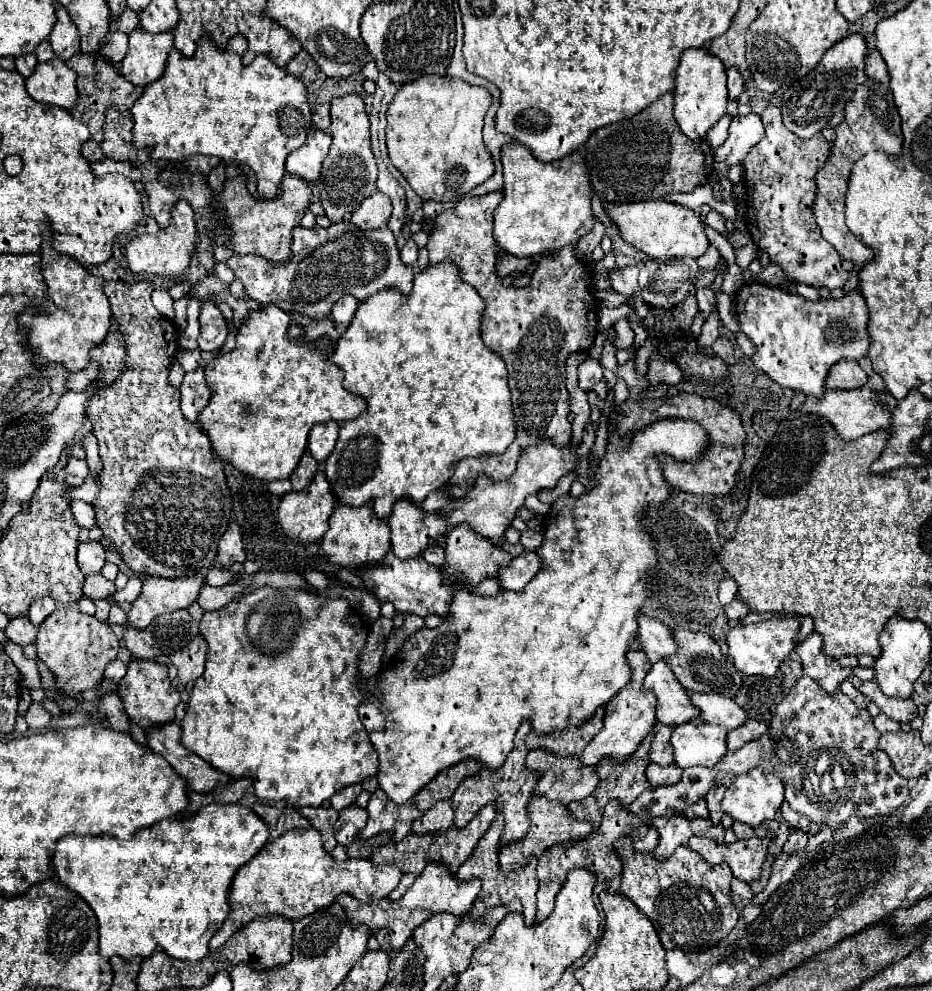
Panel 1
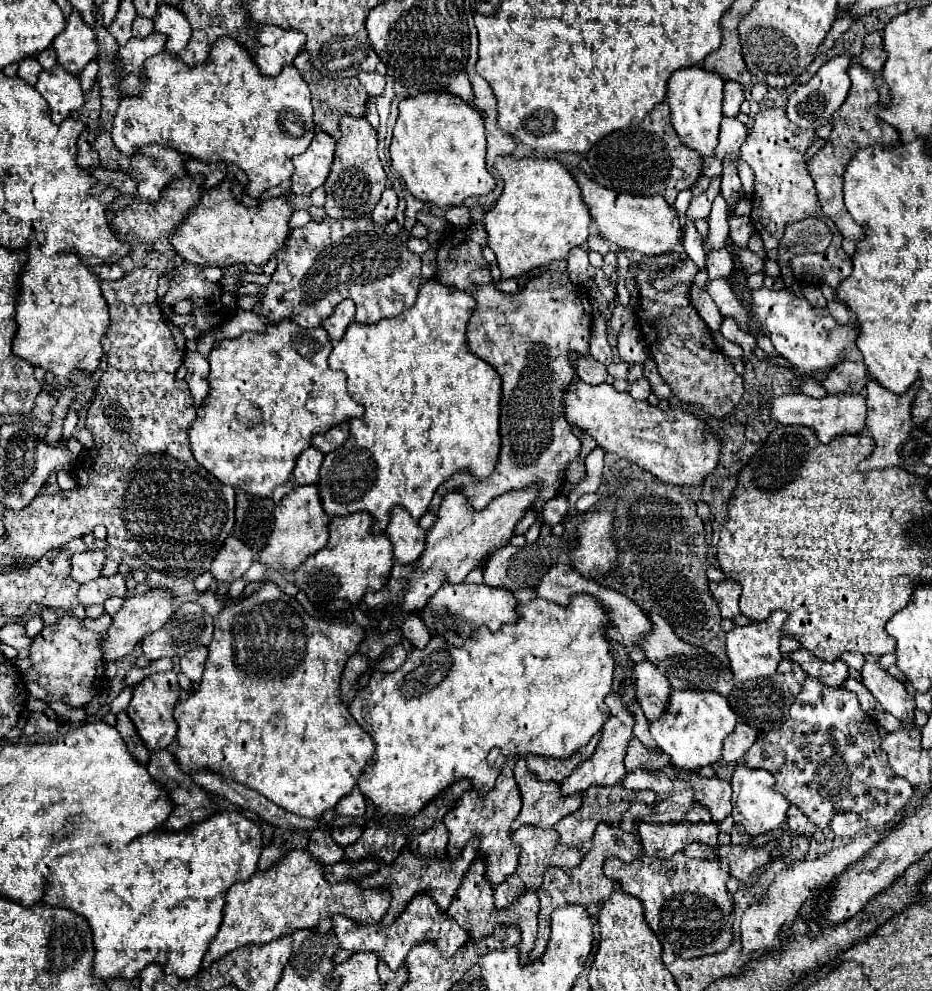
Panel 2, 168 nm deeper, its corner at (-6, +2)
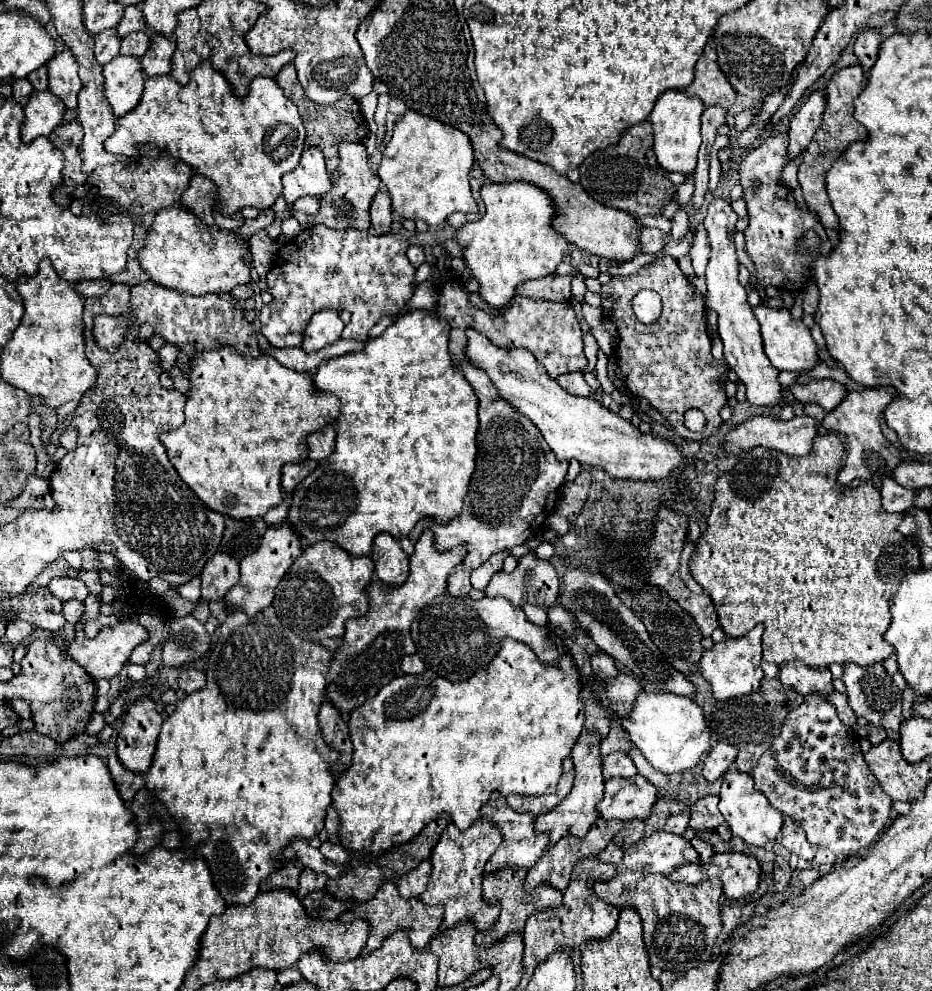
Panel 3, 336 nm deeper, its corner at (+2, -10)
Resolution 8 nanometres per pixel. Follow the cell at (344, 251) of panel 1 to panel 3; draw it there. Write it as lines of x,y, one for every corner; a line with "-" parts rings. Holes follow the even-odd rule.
322,224
302,230
278,252
278,260
266,276
266,284
274,300
268,306
264,306
260,312
261,333
274,348
300,346
304,328
308,326
308,320
312,318
312,314
324,308
338,308
338,310
348,310
352,314
350,323
347,324
347,331
343,331
341,337
346,340
366,340
368,330
374,324
378,324
382,316
398,314
414,292
412,280
414,280
416,268
406,258
408,248
410,248
410,242
402,234
398,234
398,240
396,240
396,234
376,236
376,234
358,232
358,230
330,230

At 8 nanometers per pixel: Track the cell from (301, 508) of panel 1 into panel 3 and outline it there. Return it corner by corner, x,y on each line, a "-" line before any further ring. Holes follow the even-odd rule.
282,522
280,526
268,528
262,538
260,548
240,562
240,582
224,596
226,612
232,614
236,610
242,610
244,614
254,616
262,612
266,606
270,606
274,600
276,586
280,584
282,576
288,572
292,562
300,556
300,552
302,552
300,538
292,532
292,528
288,528
286,522

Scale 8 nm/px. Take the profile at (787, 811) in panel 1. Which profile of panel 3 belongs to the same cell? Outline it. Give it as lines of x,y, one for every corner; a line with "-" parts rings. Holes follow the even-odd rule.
784,816
784,826
782,826
782,846
784,846
788,852
798,854
800,858
808,858
808,860
814,858
812,846
808,844
804,830
802,830
794,820
788,820
788,816

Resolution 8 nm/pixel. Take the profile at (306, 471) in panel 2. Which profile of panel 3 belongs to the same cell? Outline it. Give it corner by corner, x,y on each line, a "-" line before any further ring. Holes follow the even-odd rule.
304,460
298,464
286,464
282,468
282,486
286,492
292,492
314,468
318,466
318,462
314,460

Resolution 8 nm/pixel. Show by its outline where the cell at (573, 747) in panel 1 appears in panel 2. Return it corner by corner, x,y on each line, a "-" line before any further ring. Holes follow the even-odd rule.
600,732
596,736
592,736
592,740
584,748
580,748
580,752
574,752
572,756
568,756
568,760
554,760
554,758
548,758
548,756
526,756
528,768
540,780
562,782
566,776
570,776
574,772
574,768
580,762
584,762
592,756
592,752
596,750
598,740
600,740

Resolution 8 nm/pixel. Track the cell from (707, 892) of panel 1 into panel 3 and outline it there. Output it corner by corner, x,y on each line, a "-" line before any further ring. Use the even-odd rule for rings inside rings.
620,868
610,882
596,882
594,892
600,900
616,908
634,908
644,926
644,942
650,956
650,966
672,974
686,974
704,962
710,962
712,948
722,932
720,922
720,896
722,884
716,878
708,878
700,884
672,882
660,874
630,872

